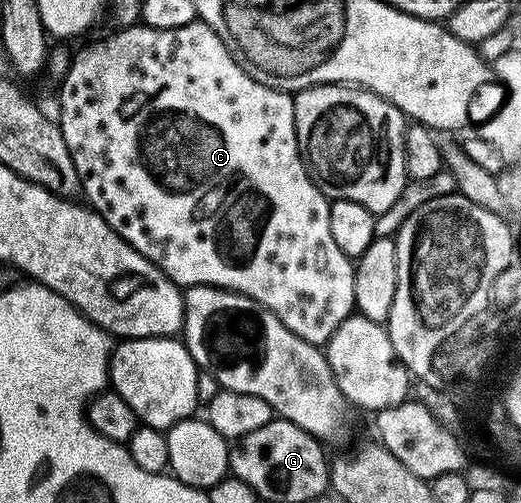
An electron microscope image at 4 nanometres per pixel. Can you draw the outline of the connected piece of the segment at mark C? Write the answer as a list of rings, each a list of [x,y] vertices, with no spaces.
[[[194,19],[191,23],[174,29],[153,29],[150,25],[138,23],[118,28],[116,31],[118,33],[111,34],[105,42],[97,41],[94,45],[89,45],[86,49],[79,50],[78,53],[74,52],[69,63],[67,75],[62,79],[59,86],[59,92],[61,92],[61,117],[59,116],[59,124],[63,131],[63,139],[67,139],[67,151],[71,151],[71,160],[75,162],[75,171],[79,171],[84,200],[128,245],[135,247],[135,251],[139,251],[139,255],[143,255],[151,263],[155,263],[155,267],[159,267],[164,271],[178,287],[214,285],[215,288],[227,289],[230,293],[242,293],[243,296],[250,297],[253,301],[258,301],[264,309],[276,315],[292,333],[299,335],[299,339],[318,347],[328,345],[331,335],[335,333],[339,323],[343,323],[348,317],[354,316],[355,279],[353,278],[353,270],[355,265],[350,257],[343,255],[343,251],[339,251],[339,246],[335,243],[335,239],[331,239],[330,198],[319,191],[319,187],[309,178],[309,173],[305,170],[305,161],[301,157],[299,143],[297,142],[297,132],[295,131],[293,97],[284,89],[272,89],[255,79],[251,79],[251,75],[247,75],[243,71],[243,67],[239,67],[239,63],[235,63],[235,59],[229,54],[227,47],[219,39],[219,35],[215,35],[213,28],[200,19]]]

